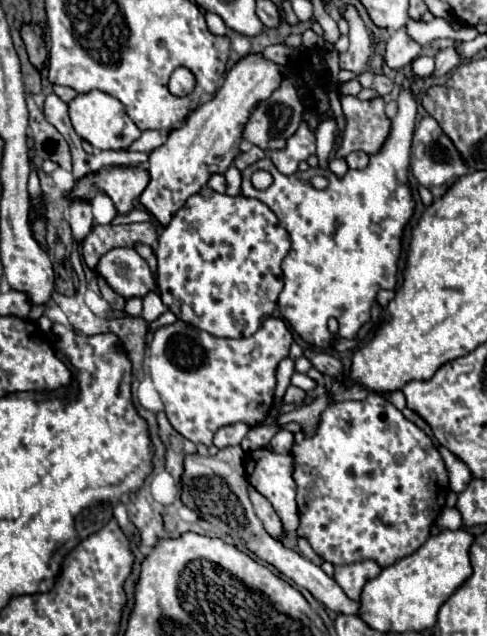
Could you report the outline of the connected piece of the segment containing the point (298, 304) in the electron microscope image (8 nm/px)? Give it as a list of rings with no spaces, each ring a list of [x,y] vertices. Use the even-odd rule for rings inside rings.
[[[401,88],[397,98],[397,116],[391,120],[391,132],[383,144],[383,148],[369,158],[369,166],[365,170],[349,170],[341,180],[331,174],[329,170],[309,168],[307,172],[295,172],[291,176],[281,174],[269,158],[263,158],[251,164],[243,172],[241,194],[247,198],[263,200],[279,218],[281,226],[289,232],[291,250],[283,260],[283,290],[279,294],[279,312],[291,324],[291,328],[311,346],[319,350],[329,350],[331,346],[331,332],[327,328],[327,320],[335,318],[339,322],[339,336],[341,338],[355,338],[359,328],[371,318],[371,304],[381,288],[395,290],[397,286],[397,260],[401,252],[401,236],[407,220],[413,216],[413,196],[409,186],[409,148],[411,136],[415,128],[417,116],[417,102],[411,88]],[[255,170],[267,170],[275,178],[275,182],[267,190],[257,190],[251,184],[251,174]],[[311,176],[325,176],[329,186],[325,190],[315,190],[309,186]]]

